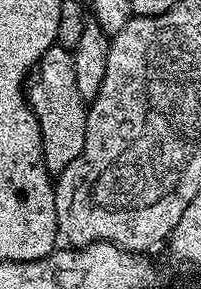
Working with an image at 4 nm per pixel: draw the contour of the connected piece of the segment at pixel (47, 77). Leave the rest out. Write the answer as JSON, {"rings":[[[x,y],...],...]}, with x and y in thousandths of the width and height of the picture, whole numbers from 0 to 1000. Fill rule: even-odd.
{"rings":[[[264,159],[174,225],[124,329],[204,450],[204,505],[239,595],[289,602],[423,519],[423,422],[438,363],[383,315],[383,266],[363,246],[363,201],[328,166]]]}

